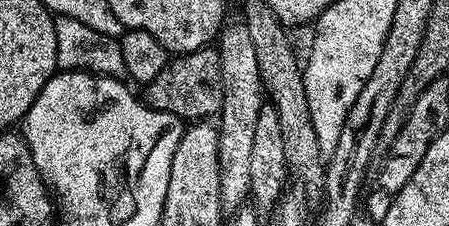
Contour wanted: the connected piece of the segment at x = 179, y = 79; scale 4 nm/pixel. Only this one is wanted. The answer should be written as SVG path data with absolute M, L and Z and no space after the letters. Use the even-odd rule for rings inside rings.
M216 48L192 50L188 54L173 57L152 82L147 83L147 105L167 114L177 114L182 120L208 120L219 115L224 99L220 52ZM192 118L192 119L188 119Z

